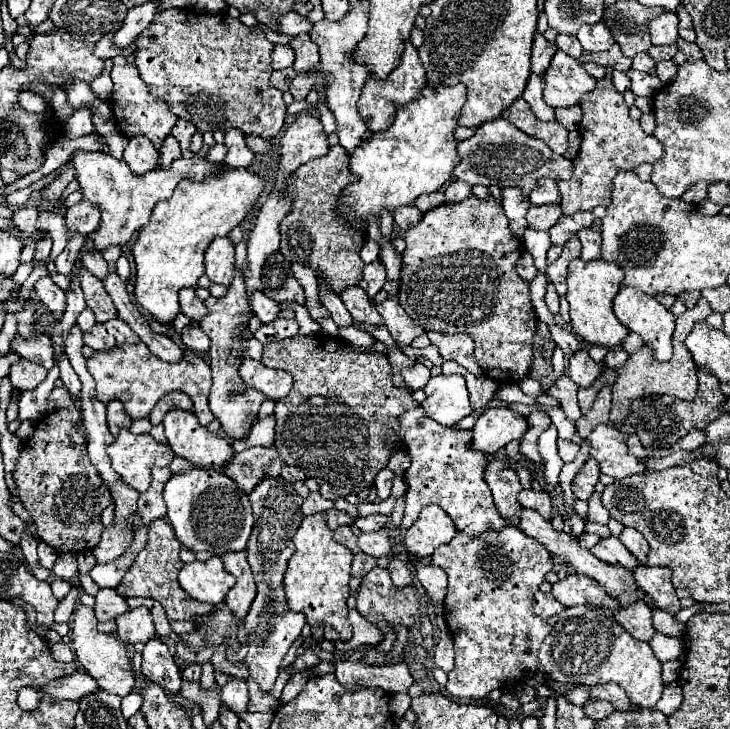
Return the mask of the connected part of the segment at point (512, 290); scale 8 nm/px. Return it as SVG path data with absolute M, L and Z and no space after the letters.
M475 195L459 203L443 203L423 215L423 219L405 233L407 249L403 253L399 303L405 313L425 331L467 333L475 341L475 359L493 381L521 381L529 375L531 343L537 315L529 301L529 283L517 275L517 259L523 255L523 243L509 231L507 217L495 197L479 199Z

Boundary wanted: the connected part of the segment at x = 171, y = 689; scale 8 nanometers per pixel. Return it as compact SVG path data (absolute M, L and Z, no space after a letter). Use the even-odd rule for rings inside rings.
M149 639L143 649L141 673L145 679L159 683L167 693L179 693L181 689L181 673L177 673L177 665L169 655L169 649L159 639Z

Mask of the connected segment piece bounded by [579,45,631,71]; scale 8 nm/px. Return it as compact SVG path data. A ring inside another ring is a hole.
M613 45L605 53L587 53L587 51L583 51L581 57L579 57L579 63L585 63L585 61L593 61L593 63L599 63L603 67L611 67L611 69L619 69L619 71L629 71L631 69L631 59L621 55L617 45Z

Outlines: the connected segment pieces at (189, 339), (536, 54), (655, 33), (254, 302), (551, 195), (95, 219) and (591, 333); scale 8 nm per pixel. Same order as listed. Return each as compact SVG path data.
M187 325L181 331L181 341L187 349L191 349L195 353L207 353L209 351L209 339L201 331L201 327L197 327L197 325Z
M541 33L535 35L533 41L533 55L531 55L531 71L537 75L543 75L543 71L549 67L551 57L555 55L557 47L553 43L549 43Z
M663 13L661 17L653 19L649 25L651 43L653 45L671 45L679 39L677 35L677 15L675 13Z
M253 291L251 293L251 309L255 313L255 317L259 317L263 323L271 323L273 319L277 319L279 307L273 299L265 297L261 291Z
M543 177L539 179L537 187L529 193L529 201L533 205L545 205L545 203L559 203L561 201L561 195L557 191L557 183L549 177Z
M79 201L65 213L65 219L67 219L67 239L71 239L73 235L85 237L99 225L99 211L95 211L91 203Z
M573 259L569 263L569 275L567 275L567 301L571 307L571 325L573 331L583 337L587 343L601 345L601 347L619 347L621 341L627 337L627 327L619 323L619 319L613 313L613 297L621 289L625 273L617 263L607 263L603 259L597 261L583 261L583 259Z

